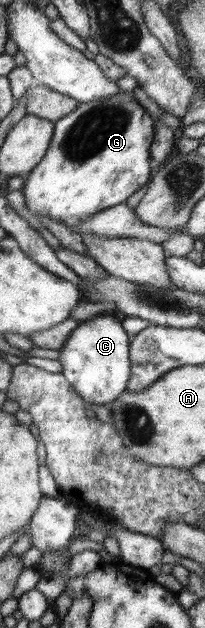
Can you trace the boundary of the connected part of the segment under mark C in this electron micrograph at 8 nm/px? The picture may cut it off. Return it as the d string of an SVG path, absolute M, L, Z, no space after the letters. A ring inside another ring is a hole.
M113 312L99 313L90 319L83 320L71 333L63 348L59 350L58 360L62 364L63 376L65 376L70 386L73 386L84 403L92 402L93 404L107 406L107 404L119 398L126 391L131 374L130 339L127 331L122 327L121 317L115 318Z

